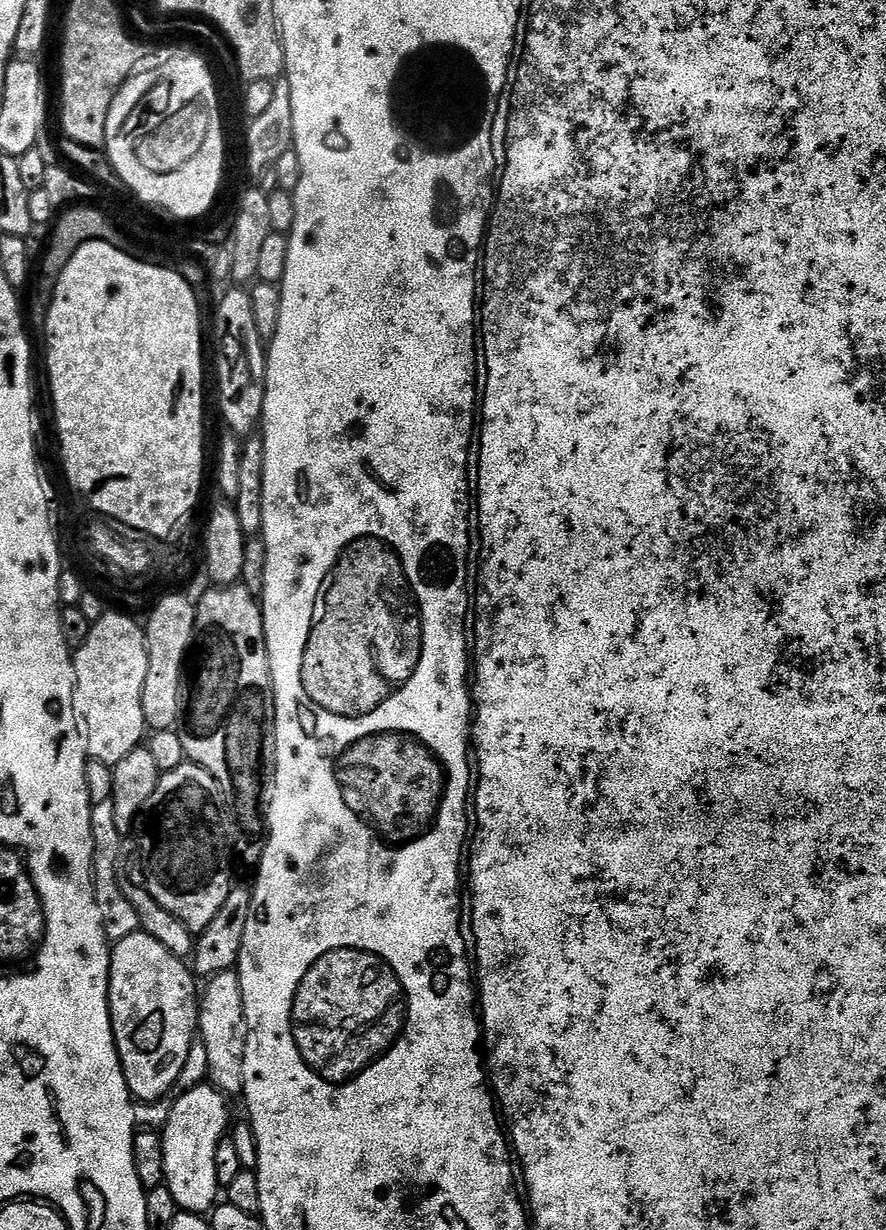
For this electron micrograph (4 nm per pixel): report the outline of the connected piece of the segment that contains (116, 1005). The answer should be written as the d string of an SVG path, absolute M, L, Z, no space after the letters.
M138 931L115 941L111 949L110 978L108 979L108 1009L112 1019L112 1033L122 1062L124 1077L133 1097L140 1100L160 1100L176 1084L176 1079L188 1064L192 1040L198 1036L198 983L191 967L181 957L170 954L150 934Z

